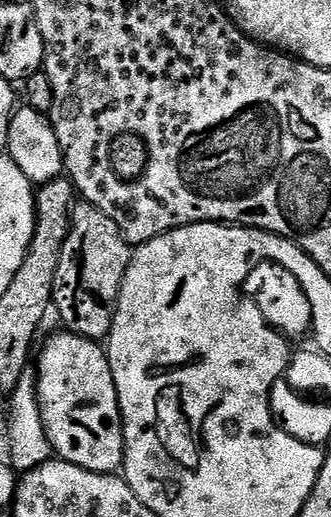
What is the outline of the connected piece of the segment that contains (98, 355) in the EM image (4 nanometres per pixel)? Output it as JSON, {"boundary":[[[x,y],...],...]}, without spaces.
{"boundary":[[[59,330],[56,336],[47,340],[43,353],[39,356],[39,372],[37,371],[37,391],[39,393],[39,409],[41,410],[41,422],[45,426],[45,434],[51,443],[51,451],[58,459],[69,462],[73,466],[81,466],[81,470],[93,470],[94,472],[118,473],[123,467],[123,419],[119,409],[117,398],[117,386],[113,382],[113,370],[107,361],[107,354],[102,343],[90,340],[84,336],[78,336],[76,332]]]}

